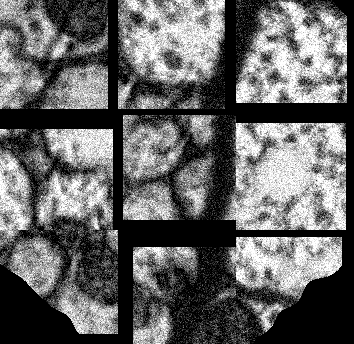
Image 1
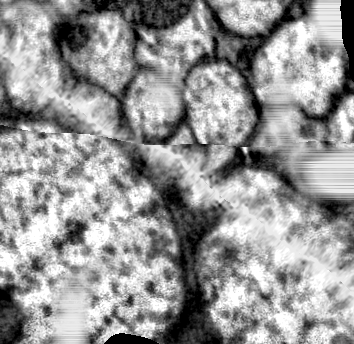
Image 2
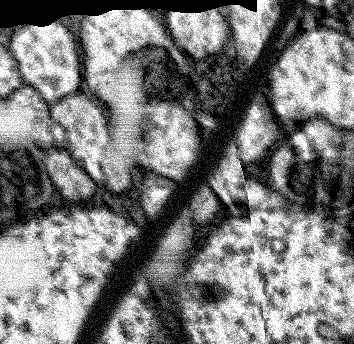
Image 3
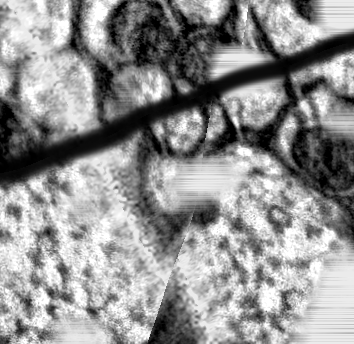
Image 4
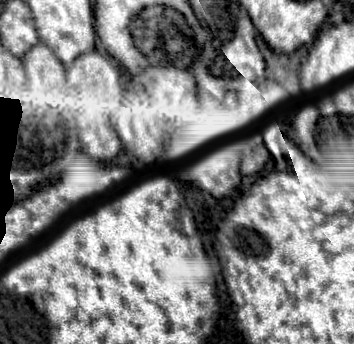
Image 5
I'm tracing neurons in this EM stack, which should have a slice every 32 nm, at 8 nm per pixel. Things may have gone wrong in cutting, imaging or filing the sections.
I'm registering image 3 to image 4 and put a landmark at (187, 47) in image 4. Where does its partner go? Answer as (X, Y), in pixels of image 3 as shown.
(199, 82)

